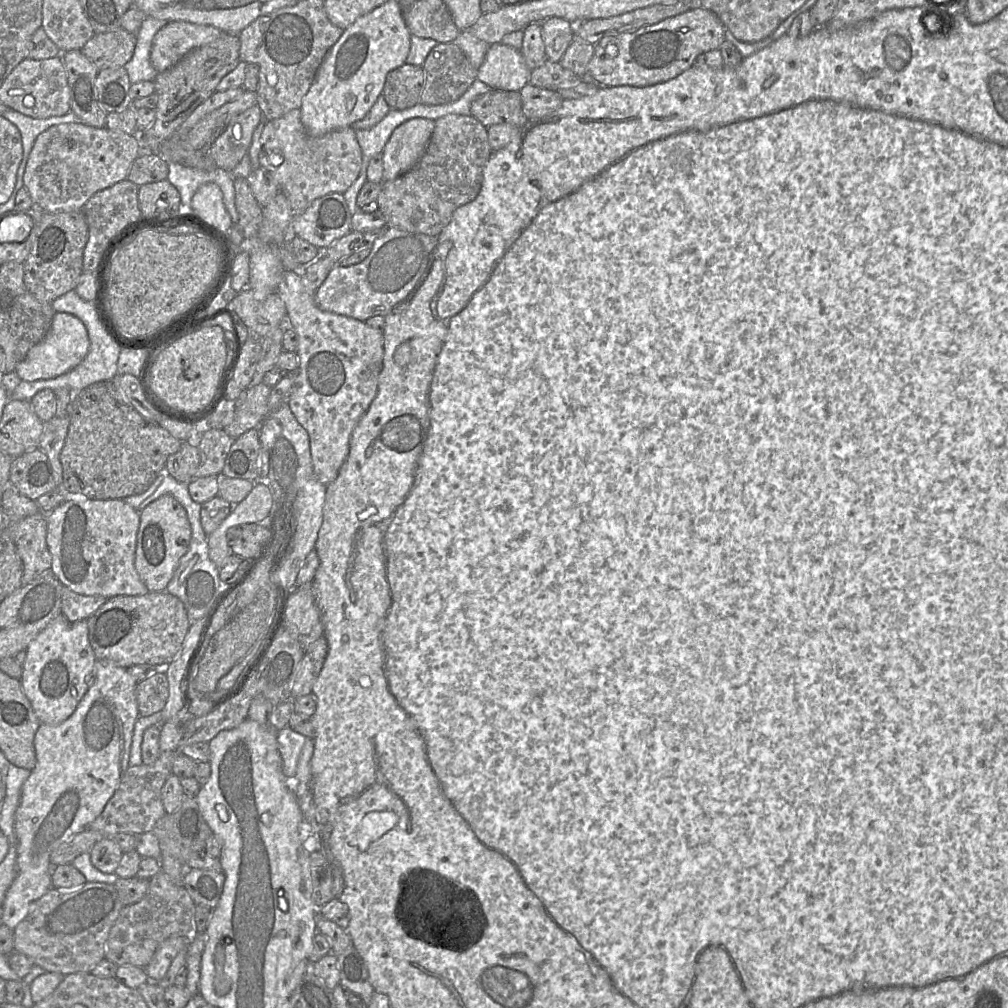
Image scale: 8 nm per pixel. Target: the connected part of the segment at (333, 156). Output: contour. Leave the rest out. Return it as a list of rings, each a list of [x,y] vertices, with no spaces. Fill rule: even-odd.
[[[301,109],[291,110],[275,120],[264,121],[260,142],[260,166],[270,172],[295,215],[301,214],[314,200],[326,194],[343,195],[357,179],[362,167],[362,150],[353,127],[312,137],[302,124]]]

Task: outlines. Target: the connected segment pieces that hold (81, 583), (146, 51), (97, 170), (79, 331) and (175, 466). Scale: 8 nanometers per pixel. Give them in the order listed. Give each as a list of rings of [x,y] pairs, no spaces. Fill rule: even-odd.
[[[67,495],[67,499],[46,513],[46,543],[52,557],[51,571],[70,590],[85,596],[138,596],[149,592],[135,568],[140,513],[123,499],[92,499],[84,495]]]
[[[146,17],[136,33],[136,46],[131,60],[124,66],[131,83],[153,81],[158,71],[151,63],[150,53],[155,34],[167,24],[165,20]]]
[[[81,122],[51,126],[38,135],[23,176],[34,206],[45,213],[81,211],[98,191],[126,180],[133,162],[143,153],[138,135],[95,128]]]
[[[55,312],[45,338],[29,350],[14,372],[24,381],[56,378],[79,365],[86,357],[89,346],[88,332],[83,322],[71,314]]]
[[[196,442],[182,443],[180,450],[167,458],[165,471],[178,482],[189,483],[194,479],[199,464]]]

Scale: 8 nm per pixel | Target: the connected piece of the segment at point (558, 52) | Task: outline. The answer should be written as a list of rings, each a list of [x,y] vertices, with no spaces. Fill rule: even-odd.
[[[549,17],[542,21],[542,37],[547,60],[559,62],[574,38],[575,26],[564,18]]]

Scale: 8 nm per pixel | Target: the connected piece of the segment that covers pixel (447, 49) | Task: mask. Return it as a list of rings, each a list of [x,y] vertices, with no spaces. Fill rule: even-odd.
[[[454,42],[437,43],[425,62],[425,85],[420,98],[424,105],[444,105],[460,99],[474,83],[477,71],[471,66],[466,54]]]

